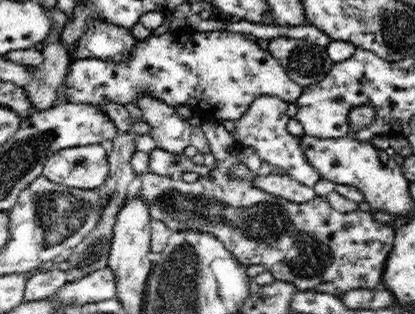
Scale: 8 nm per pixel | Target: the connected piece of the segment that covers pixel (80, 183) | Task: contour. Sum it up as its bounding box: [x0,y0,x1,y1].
[43,146,109,189]

